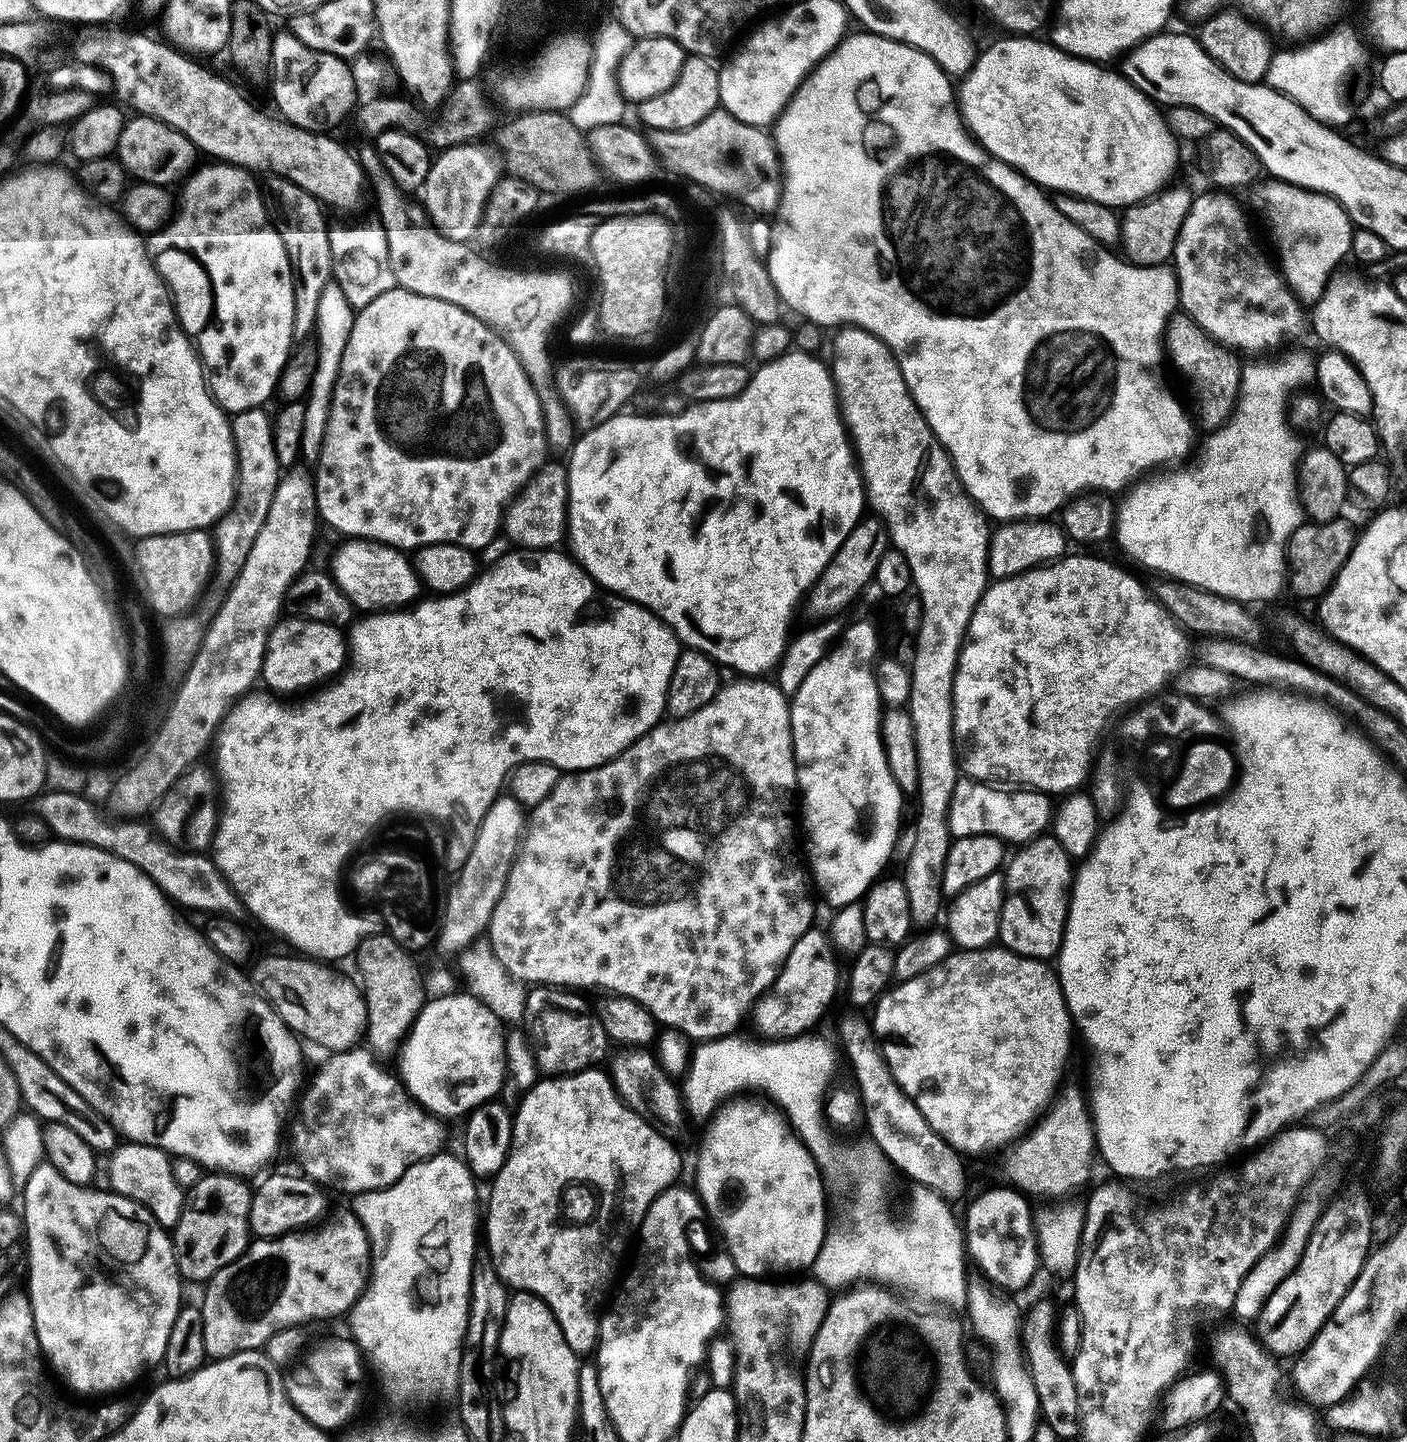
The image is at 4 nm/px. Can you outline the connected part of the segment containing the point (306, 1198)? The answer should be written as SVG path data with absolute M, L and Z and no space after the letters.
M303 1174L295 1175L268 1176L260 1185L255 1185L248 1216L248 1227L253 1237L279 1238L311 1229L325 1219L324 1211L328 1208L325 1189Z

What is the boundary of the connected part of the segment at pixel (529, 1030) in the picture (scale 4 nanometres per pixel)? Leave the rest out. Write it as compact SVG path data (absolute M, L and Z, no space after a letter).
M536 986L527 993L522 1027L532 1048L536 1067L545 1077L567 1076L589 1071L604 1055L609 1055L610 1039L603 1029L599 1016L591 1011L579 1012L576 1008L559 1008L569 993L560 986Z

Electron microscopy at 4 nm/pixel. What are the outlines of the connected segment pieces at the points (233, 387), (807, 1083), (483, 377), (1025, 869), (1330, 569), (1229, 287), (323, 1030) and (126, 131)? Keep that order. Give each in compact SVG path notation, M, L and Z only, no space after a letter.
M227 162L204 164L184 184L178 196L178 211L147 237L146 244L180 244L180 248L192 248L200 260L208 265L216 281L216 325L207 328L204 348L198 353L206 373L206 383L216 403L225 413L235 414L267 405L272 392L277 391L280 377L290 364L288 355L294 341L294 282L293 270L286 246L275 227L269 226L270 212L264 209L260 188L251 171L237 168Z
M740 1034L723 1036L716 1040L699 1043L689 1057L689 1064L684 1074L682 1085L682 1100L685 1111L698 1118L707 1119L718 1109L718 1103L733 1099L734 1095L744 1091L747 1087L768 1094L781 1108L783 1117L788 1121L789 1127L802 1141L810 1153L822 1150L822 1130L824 1123L824 1101L829 1080L836 1066L836 1052L833 1046L822 1038L814 1038L812 1034L789 1037L784 1041L748 1040Z
M395 286L384 293L378 294L365 308L359 309L355 313L356 321L351 321L349 338L346 342L345 352L342 354L340 369L337 371L336 384L332 390L332 401L329 403L328 421L325 423L324 440L321 443L321 450L318 457L320 465L314 472L314 487L316 490L316 511L319 519L324 520L336 532L341 532L344 538L359 538L361 540L375 540L378 544L389 544L392 548L401 550L419 550L426 548L431 544L457 544L463 548L471 548L473 550L481 550L497 535L502 532L504 522L504 514L508 511L509 504L520 495L520 491L528 484L529 480L544 467L549 459L550 445L548 442L548 434L544 429L544 407L540 404L540 398L536 393L536 387L530 382L530 378L524 373L524 368L520 365L520 359L516 357L516 352L512 349L508 341L495 328L489 328L487 324L479 320L474 314L470 314L466 310L462 310L458 306L454 306L450 302L442 302L438 298L426 298L422 294L414 294L410 290Z
M1045 834L1019 849L1004 872L1004 905L1000 915L999 943L1019 956L1051 961L1060 951L1068 921L1068 901L1074 879L1074 864L1055 836Z
M1344 518L1320 523L1305 522L1286 540L1286 584L1296 596L1319 597L1333 583L1340 567L1348 560L1358 539Z
M1212 190L1214 192L1208 192L1205 196L1197 195L1192 201L1190 210L1186 214L1186 218L1182 222L1182 230L1178 234L1176 239L1176 250L1174 253L1174 275L1176 277L1176 291L1178 293L1178 304L1182 309L1183 315L1189 316L1191 320L1209 339L1216 341L1221 347L1227 348L1236 354L1242 354L1252 356L1248 358L1264 358L1267 352L1276 352L1279 348L1284 348L1291 342L1292 336L1296 336L1303 330L1304 324L1306 328L1306 312L1304 316L1304 308L1300 305L1301 297L1289 287L1288 282L1285 279L1283 271L1267 256L1266 253L1260 249L1260 244L1256 241L1256 236L1252 233L1252 224L1248 221L1246 213L1240 209L1240 204L1236 200L1231 200L1228 196L1220 190Z
M266 956L260 959L250 972L252 986L259 990L297 1037L312 1041L329 1053L355 1047L361 1041L368 1021L368 1006L361 987L335 976L328 969L331 967L315 959L296 956Z
M136 114L125 119L124 128L121 129L116 142L114 156L129 177L136 175L137 181L168 186L171 180L176 179L180 171L198 156L198 149L178 129L163 124L153 116Z

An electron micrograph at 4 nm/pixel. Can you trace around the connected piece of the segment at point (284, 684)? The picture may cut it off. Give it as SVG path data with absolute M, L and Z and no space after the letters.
M293 614L289 620L287 618L277 620L272 627L272 632L268 635L260 680L266 687L273 688L268 689L273 693L304 692L307 688L315 689L339 677L345 671L349 660L350 649L345 633L341 629L326 622L306 620L299 614Z

